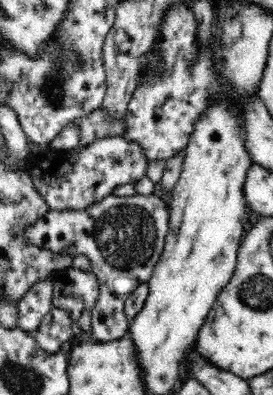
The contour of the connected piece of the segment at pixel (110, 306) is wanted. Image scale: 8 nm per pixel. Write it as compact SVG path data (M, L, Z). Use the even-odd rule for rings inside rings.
M112 194L93 202L87 207L68 207L63 209L48 209L44 214L36 217L22 232L21 240L26 246L37 246L42 250L49 250L54 256L67 256L78 258L86 256L90 260L90 270L97 276L100 283L98 298L91 308L91 324L88 334L81 332L75 339L76 344L112 343L128 336L131 328L131 319L125 313L124 302L127 296L140 283L146 282L152 276L154 267L164 250L169 219L169 207L157 197L149 194L146 196L132 195L127 197Z

